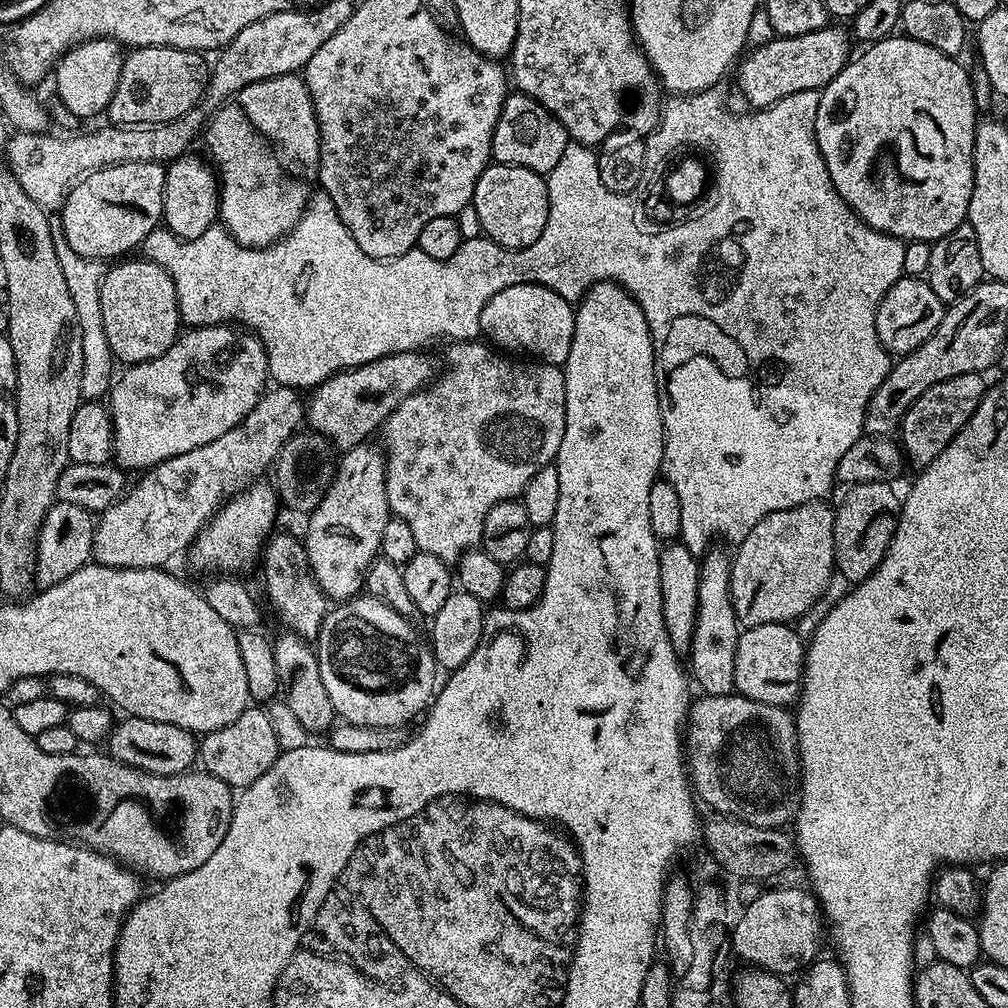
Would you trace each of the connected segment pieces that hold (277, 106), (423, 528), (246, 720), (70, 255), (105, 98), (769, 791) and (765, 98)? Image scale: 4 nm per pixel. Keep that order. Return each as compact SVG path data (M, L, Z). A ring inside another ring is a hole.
M293 74L266 78L264 81L246 85L244 89L237 92L231 99L224 101L211 113L210 119L202 132L203 142L208 147L209 154L207 153L207 155L210 157L211 163L218 169L218 183L220 185L219 223L227 228L229 234L239 244L245 244L248 248L266 248L268 245L275 244L277 240L287 236L288 231L298 223L300 216L307 208L308 201L314 192L314 185L317 183L320 175L320 123L316 117L312 95L308 85L304 82L303 75Z
M479 339L457 340L449 343L448 348L448 369L442 371L428 384L417 392L406 397L389 414L383 422L382 433L384 432L383 451L386 453L386 471L384 481L386 482L386 498L388 499L388 511L395 519L404 520L406 526L414 533L414 542L417 549L426 554L432 554L445 562L459 561L466 552L480 544L482 526L486 522L486 514L494 510L507 500L515 500L523 493L524 487L534 478L538 470L542 470L547 464L553 463L558 454L558 446L562 446L562 434L566 430L566 382L563 371L555 364L545 362L530 362L527 359L510 358L493 350L487 343L480 344Z
M250 706L245 712L238 714L238 718L230 722L230 726L222 726L199 737L198 764L203 771L226 782L229 788L243 790L258 782L258 778L262 778L262 774L266 774L266 770L274 766L281 751L278 738L274 738L274 730L270 727L267 711L260 706Z
M59 218L50 219L50 234L54 238L54 250L58 254L58 262L62 262L62 275L66 277L66 287L70 290L70 298L74 298L74 310L78 314L80 323L82 334L80 395L85 401L96 402L109 395L110 381L113 379L114 357L106 342L106 330L102 326L102 306L100 305L100 283L104 280L106 268L101 261L87 260L82 254L70 250L70 242L66 242L64 227Z
M97 38L68 49L60 57L55 69L56 92L60 100L76 116L96 116L107 109L110 98L122 74L125 49L115 40Z
M739 694L726 696L701 695L701 700L693 699L688 710L688 719L686 721L686 767L690 773L690 783L694 789L695 795L701 801L705 800L713 809L713 813L721 816L733 816L735 820L750 822L754 826L763 828L785 827L784 823L791 821L796 815L798 807L798 793L800 791L800 751L796 745L796 724L794 716L787 707L779 704L767 704L766 702L754 702L750 698Z
M825 26L801 36L773 38L767 44L753 47L753 52L749 51L739 61L740 73L736 76L736 84L748 103L747 107L752 110L769 108L790 94L798 94L802 90L823 90L850 59L849 33L832 27Z

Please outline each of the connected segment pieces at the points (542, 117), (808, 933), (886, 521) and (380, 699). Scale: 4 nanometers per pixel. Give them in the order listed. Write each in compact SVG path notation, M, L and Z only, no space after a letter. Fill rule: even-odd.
M509 94L504 97L500 117L494 126L492 160L497 164L522 166L526 170L547 174L558 166L558 158L562 158L562 150L566 150L569 142L568 131L553 112L546 110L546 106L523 94Z
M772 888L769 892L767 889L754 902L743 905L744 913L732 928L732 948L745 965L777 974L796 974L817 959L820 932L822 936L820 901L804 888Z
M866 481L863 484L853 484L849 491L840 500L840 505L835 505L834 511L834 550L836 551L835 571L840 572L851 582L859 582L867 576L872 576L874 570L882 562L882 558L888 553L890 542L896 533L896 527L900 521L901 493L892 489L893 485L882 481Z
M369 594L337 603L327 613L322 630L315 638L314 649L322 683L326 686L335 715L341 721L358 726L398 728L407 725L407 720L414 719L416 715L419 717L431 705L438 688L438 665L431 647L425 641L423 644L412 628L415 627L406 617Z

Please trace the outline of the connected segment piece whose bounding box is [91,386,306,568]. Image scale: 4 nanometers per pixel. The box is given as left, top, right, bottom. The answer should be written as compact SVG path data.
M276 386L273 389L273 392L272 389L265 391L254 410L246 414L246 418L237 428L222 434L222 438L214 438L214 442L206 442L206 446L198 446L198 450L178 454L147 469L136 485L132 484L118 500L101 511L94 524L91 559L111 568L164 568L167 560L174 559L179 552L187 553L197 533L216 513L226 497L235 496L249 484L259 481L260 474L273 465L280 451L284 449L284 444L305 423L305 397L295 388Z

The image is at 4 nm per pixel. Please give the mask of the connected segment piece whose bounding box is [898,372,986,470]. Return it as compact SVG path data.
M979 372L946 378L945 381L930 386L910 406L898 429L898 440L907 463L911 467L913 464L913 469L930 466L930 462L934 462L934 458L938 458L938 454L942 454L942 450L946 450L946 446L950 446L953 438L964 429L966 422L970 422L986 391L983 379L985 377Z

